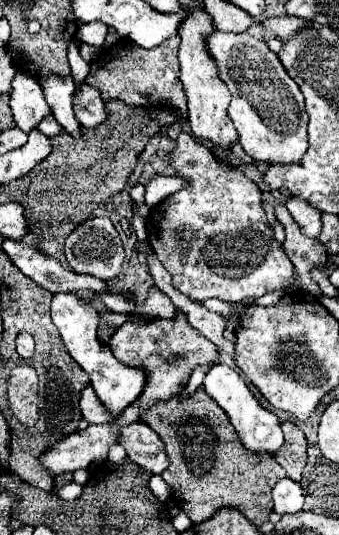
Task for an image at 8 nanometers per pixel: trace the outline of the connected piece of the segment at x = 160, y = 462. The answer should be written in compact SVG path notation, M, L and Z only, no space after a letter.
M142 421L124 427L120 431L120 443L126 447L126 455L152 475L160 475L168 467L168 457L160 437Z

